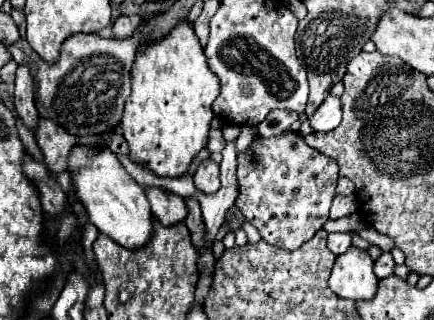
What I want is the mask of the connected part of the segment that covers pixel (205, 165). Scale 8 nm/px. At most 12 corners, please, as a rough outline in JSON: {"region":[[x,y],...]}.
{"region":[[202,160],[194,184],[204,194],[220,188],[220,166]]}

